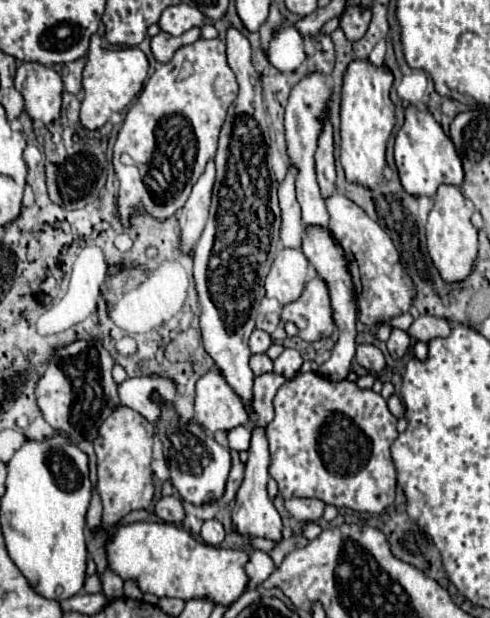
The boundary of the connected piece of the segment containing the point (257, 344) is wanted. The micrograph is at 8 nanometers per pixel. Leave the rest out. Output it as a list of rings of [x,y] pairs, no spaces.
[[[254,329],[252,335],[250,335],[248,345],[250,345],[250,351],[252,351],[252,353],[266,353],[268,347],[272,345],[272,339],[270,339],[270,335],[268,335],[266,331]]]

